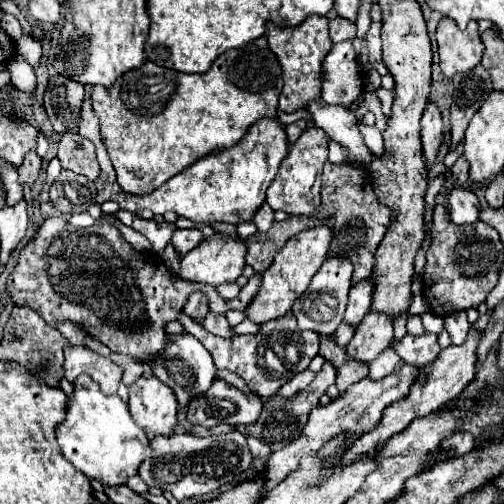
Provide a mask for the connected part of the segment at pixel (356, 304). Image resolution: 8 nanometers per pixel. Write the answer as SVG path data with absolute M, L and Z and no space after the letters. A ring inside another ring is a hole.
M362 280L358 282L352 290L350 290L350 298L348 298L348 308L344 312L344 320L346 324L350 326L358 326L360 320L368 314L368 308L370 308L370 300L372 300L372 290L374 290L374 284L372 280Z

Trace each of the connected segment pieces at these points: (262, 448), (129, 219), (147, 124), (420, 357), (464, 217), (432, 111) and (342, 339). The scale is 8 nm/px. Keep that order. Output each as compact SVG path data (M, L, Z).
M248 438L248 446L250 446L250 452L252 452L252 456L254 458L260 458L260 460L264 460L264 458L268 458L270 456L270 446L268 444L264 444L262 440L258 440L258 438Z
M120 210L120 212L116 212L114 214L118 220L122 220L126 226L130 226L130 228L134 228L134 230L138 230L140 234L144 234L148 240L150 240L150 244L152 244L152 250L156 252L156 254L162 254L164 252L164 246L170 242L170 238L172 238L172 234L176 232L176 224L166 224L166 222L154 222L154 220L142 220L142 218L138 218L136 214L132 214L132 212L124 212L124 210Z
M246 44L242 50L228 50L220 56L206 74L182 74L154 62L146 62L142 68L130 70L118 78L110 90L94 86L92 110L100 120L102 140L116 170L118 184L124 192L148 194L206 154L232 148L260 118L276 118L282 86L282 68L272 50Z
M406 334L400 342L394 344L394 350L406 364L416 366L416 368L422 368L422 366L434 362L440 354L436 334L422 334L422 336Z
M454 188L450 192L450 216L454 224L472 224L478 222L480 202L474 192L464 188Z
M428 102L424 114L422 114L422 120L420 120L420 138L422 138L422 150L424 150L424 158L428 162L434 160L436 156L436 150L442 142L442 118L440 118L440 110L434 102Z
M340 324L338 330L336 330L336 334L334 334L334 340L336 340L336 344L340 348L344 348L352 340L352 336L354 336L354 328L348 328L346 324Z

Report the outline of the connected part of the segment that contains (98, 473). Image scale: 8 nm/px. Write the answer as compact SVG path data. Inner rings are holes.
M80 374L76 378L74 398L68 400L68 414L60 428L56 428L56 438L64 458L88 478L100 480L104 486L126 484L128 478L138 474L140 462L152 454L150 440L140 426L132 422L126 402L118 396L104 396L100 386Z

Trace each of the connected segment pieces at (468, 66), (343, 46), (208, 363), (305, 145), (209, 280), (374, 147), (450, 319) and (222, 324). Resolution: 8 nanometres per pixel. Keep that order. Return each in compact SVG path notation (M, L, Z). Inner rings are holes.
M442 18L436 28L436 42L444 76L452 78L454 74L464 74L480 64L484 46L476 22L470 22L466 30L458 30L452 18Z
M352 40L334 44L324 58L322 100L350 108L364 94L364 72L358 66L358 54Z
M190 334L174 336L174 342L164 352L160 352L156 362L152 364L152 370L158 380L162 380L166 386L174 390L182 408L188 408L188 402L192 402L194 396L202 396L208 390L208 386L216 380L216 366L212 362L210 352L202 346L200 340L196 340Z
M308 126L302 136L290 146L288 156L282 160L282 166L278 170L278 176L270 184L266 192L266 202L272 206L272 210L284 210L286 214L312 214L312 206L308 204L310 190L320 176L320 170L328 158L328 136L324 130L316 126Z
M216 234L214 238L206 238L196 250L180 260L178 276L188 282L210 286L236 282L246 264L244 256L246 246L240 238L236 240L226 234Z
M360 124L360 132L362 132L362 136L364 136L364 142L366 142L366 146L372 150L372 154L374 156L382 156L384 154L384 142L382 142L382 134L380 134L380 130L378 128L372 128L372 126L362 126Z
M460 310L456 314L450 314L450 316L444 318L444 322L446 322L446 330L448 330L450 338L452 338L452 344L462 344L468 330L470 330L470 322L466 318L466 312Z
M208 314L206 316L206 320L204 320L204 324L202 324L208 332L212 332L212 334L216 334L216 336L220 336L220 338L232 338L234 336L234 332L232 332L232 326L228 324L228 320L224 318L224 316L218 316L218 314Z

